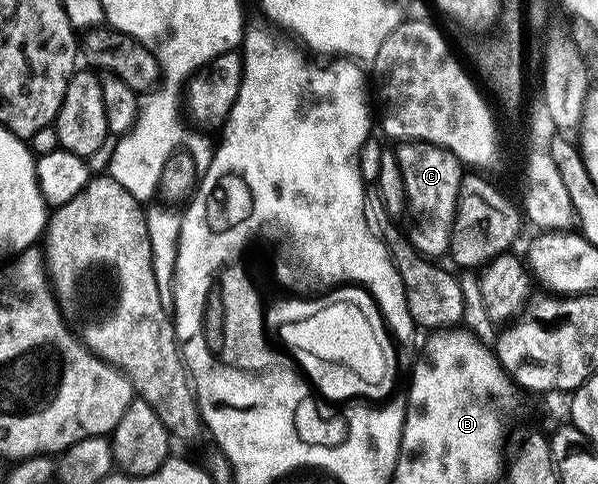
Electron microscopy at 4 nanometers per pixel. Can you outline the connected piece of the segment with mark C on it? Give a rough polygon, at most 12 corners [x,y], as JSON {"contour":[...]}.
{"contour":[[428,141],[397,146],[408,236],[448,253],[464,166]]}

